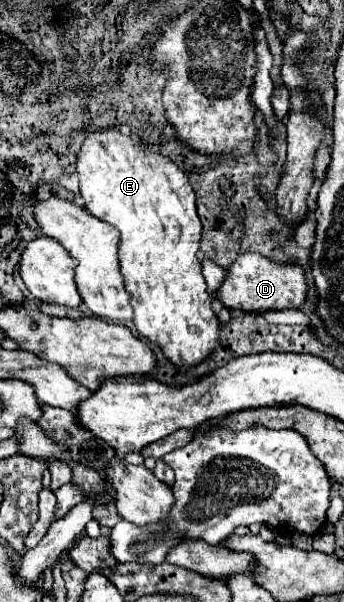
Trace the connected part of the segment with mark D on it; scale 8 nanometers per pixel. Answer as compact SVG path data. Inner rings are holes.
M240 254L236 262L228 268L228 274L216 292L216 298L228 310L240 312L262 312L262 310L284 310L284 308L300 308L306 298L304 270L300 266L280 266L264 258L262 254Z

